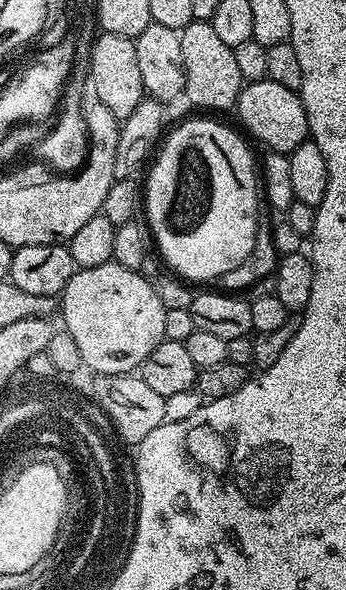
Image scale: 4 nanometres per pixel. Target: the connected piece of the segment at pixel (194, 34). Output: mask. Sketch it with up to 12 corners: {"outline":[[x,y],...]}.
{"outline":[[211,22],[180,32],[184,95],[235,108],[245,80]]}

